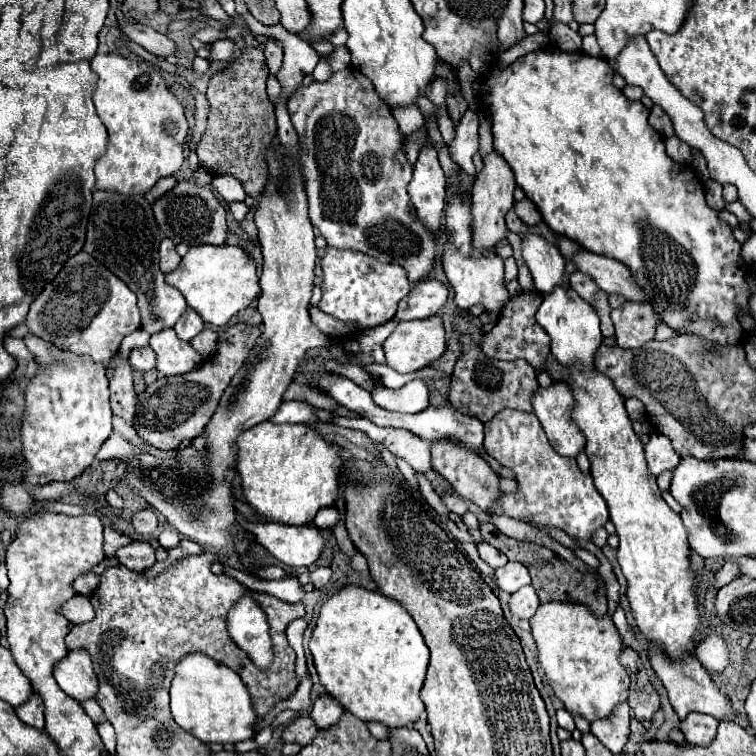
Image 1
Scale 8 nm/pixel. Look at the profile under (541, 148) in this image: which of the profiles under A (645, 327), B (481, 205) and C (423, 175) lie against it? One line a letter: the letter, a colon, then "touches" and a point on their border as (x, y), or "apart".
A: touches (652, 310)
B: touches (508, 165)
C: apart

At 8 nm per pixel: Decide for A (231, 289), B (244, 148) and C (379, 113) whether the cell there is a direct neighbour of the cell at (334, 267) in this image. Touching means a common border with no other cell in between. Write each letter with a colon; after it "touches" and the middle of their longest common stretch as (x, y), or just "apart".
A: apart
B: apart
C: touches (374, 258)

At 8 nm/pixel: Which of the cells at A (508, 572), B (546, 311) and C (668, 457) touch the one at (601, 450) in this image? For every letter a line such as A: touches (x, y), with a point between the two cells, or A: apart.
A: apart
B: touches (579, 368)
C: touches (647, 464)

